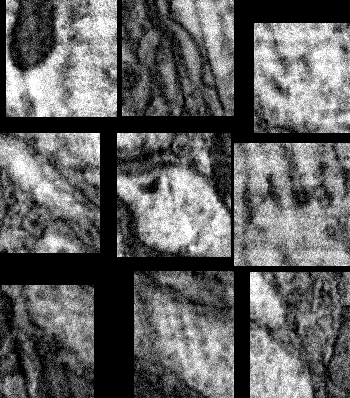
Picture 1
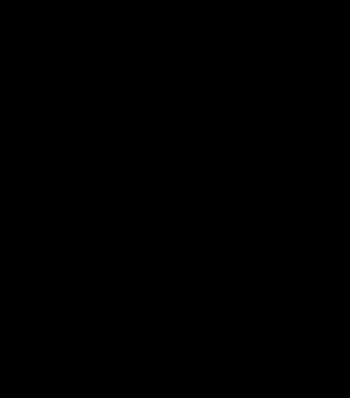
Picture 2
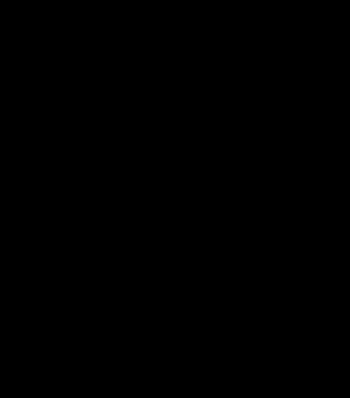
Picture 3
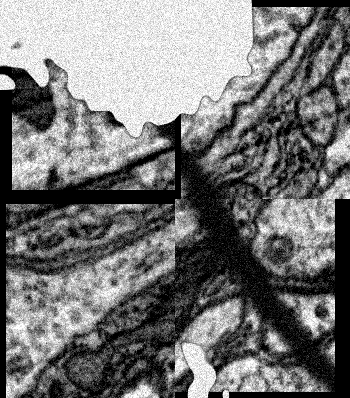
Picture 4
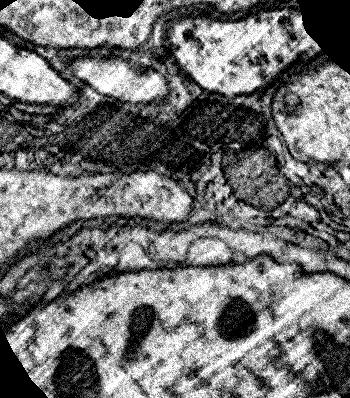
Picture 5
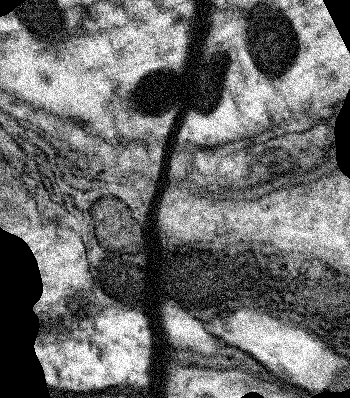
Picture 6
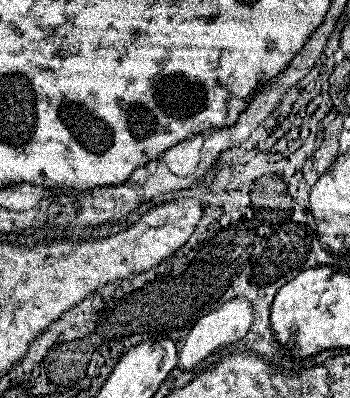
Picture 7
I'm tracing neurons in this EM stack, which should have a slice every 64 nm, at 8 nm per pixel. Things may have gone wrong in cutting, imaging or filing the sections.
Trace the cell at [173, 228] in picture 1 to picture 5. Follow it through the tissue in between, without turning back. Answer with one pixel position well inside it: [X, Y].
[241, 57]

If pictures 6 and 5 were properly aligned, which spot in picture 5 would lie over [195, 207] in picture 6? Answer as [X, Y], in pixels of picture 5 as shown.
[138, 213]

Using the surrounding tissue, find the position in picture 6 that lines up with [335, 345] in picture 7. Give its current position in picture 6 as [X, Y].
[108, 382]

